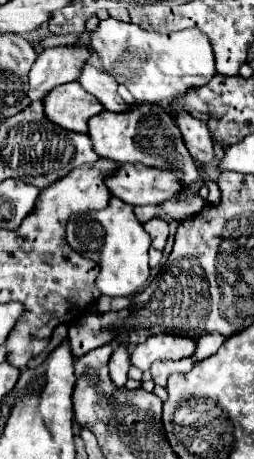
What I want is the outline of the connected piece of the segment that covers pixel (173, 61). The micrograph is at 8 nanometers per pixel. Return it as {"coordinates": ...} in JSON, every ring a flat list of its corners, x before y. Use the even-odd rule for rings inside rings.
{"coordinates":[[108,17,90,31,88,47,98,55,104,71,134,95,136,103,166,103,176,93,184,93,184,89,194,85,204,85,216,75,210,41,196,29,156,33]]}

